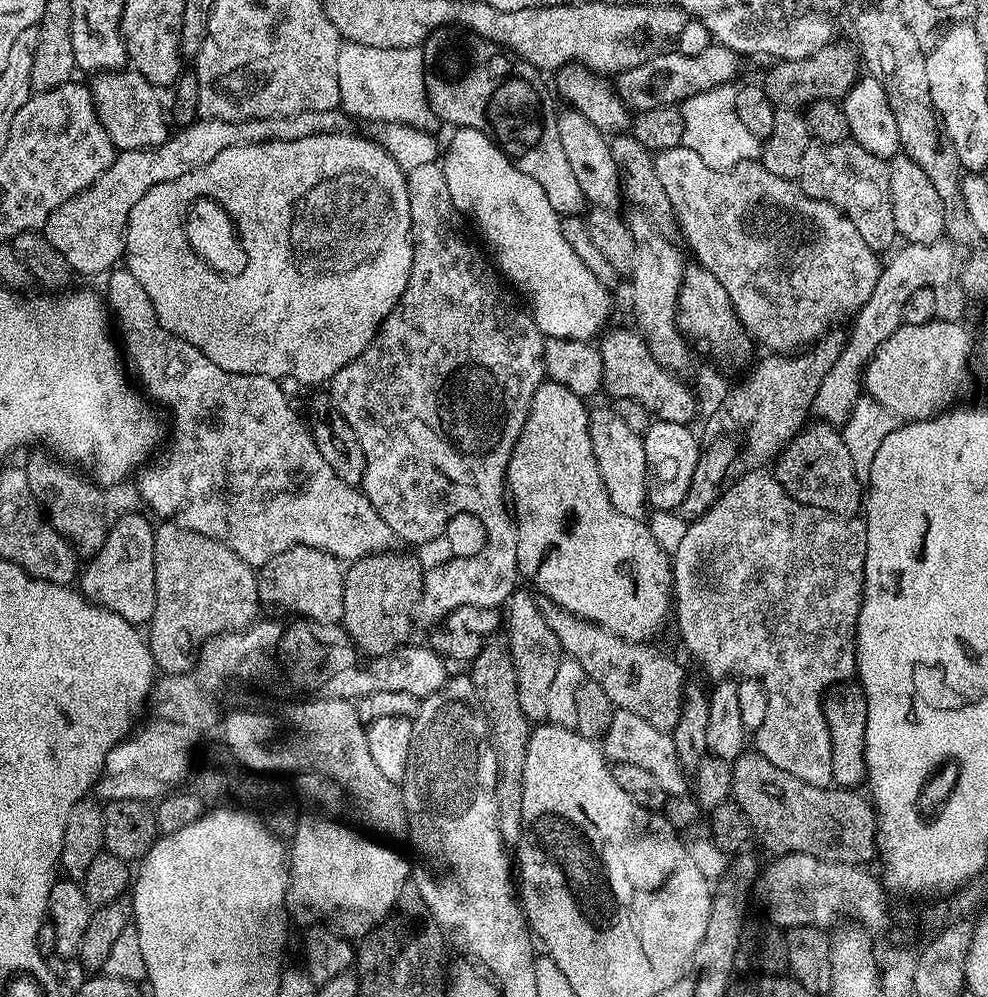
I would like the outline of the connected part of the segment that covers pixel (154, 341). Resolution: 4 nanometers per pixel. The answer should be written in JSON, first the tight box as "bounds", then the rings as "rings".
{"bounds":[106,266,397,570],"rings":[[[120,266],[109,271],[106,279],[108,279],[106,308],[114,321],[114,328],[118,336],[118,331],[120,331],[121,337],[119,336],[119,339],[122,341],[123,351],[126,353],[130,364],[130,359],[132,359],[132,364],[136,367],[141,382],[144,383],[145,389],[143,388],[143,391],[157,405],[165,404],[172,411],[172,452],[165,454],[164,461],[157,468],[141,467],[135,477],[135,480],[137,479],[136,484],[140,487],[141,498],[160,515],[160,518],[172,518],[175,517],[172,516],[175,512],[185,512],[188,515],[188,520],[186,519],[187,527],[193,528],[195,532],[203,536],[213,536],[218,542],[222,542],[230,550],[234,550],[234,554],[238,554],[238,558],[242,558],[242,562],[246,562],[253,570],[263,568],[266,562],[270,562],[270,558],[282,554],[282,550],[290,550],[299,544],[329,552],[341,562],[351,562],[360,560],[362,557],[374,552],[389,551],[395,545],[392,543],[397,543],[396,532],[386,524],[382,514],[378,514],[378,510],[374,510],[374,506],[363,491],[355,484],[342,482],[342,478],[338,478],[334,474],[334,470],[330,470],[330,466],[326,466],[326,458],[322,458],[322,454],[318,454],[318,446],[314,446],[314,438],[312,433],[308,431],[307,423],[302,419],[301,413],[299,416],[292,409],[287,394],[280,389],[282,387],[281,381],[272,380],[262,374],[234,374],[230,370],[222,370],[222,366],[214,366],[214,362],[210,362],[210,358],[206,358],[206,354],[202,354],[202,350],[198,350],[198,346],[190,346],[190,342],[178,338],[170,330],[166,330],[160,325],[146,290],[142,290],[138,278],[134,278],[134,274],[130,274],[127,267]]]}

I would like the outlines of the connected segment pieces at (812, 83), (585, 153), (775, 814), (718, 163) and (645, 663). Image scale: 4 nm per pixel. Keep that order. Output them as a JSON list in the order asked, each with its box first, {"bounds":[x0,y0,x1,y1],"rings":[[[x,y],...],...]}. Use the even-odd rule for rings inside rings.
[{"bounds":[762,42,862,110],"rings":[[[833,42],[822,50],[814,50],[814,54],[806,58],[776,60],[773,68],[762,79],[762,86],[770,102],[777,108],[804,110],[809,104],[819,100],[843,101],[845,94],[862,76],[862,64],[858,59],[857,49],[849,44]]]},{"bounds":[557,107,622,209],"rings":[[[565,107],[557,115],[558,138],[562,138],[562,151],[566,153],[566,159],[570,162],[573,173],[578,178],[578,186],[582,186],[582,194],[589,205],[598,208],[619,209],[622,200],[622,173],[614,162],[612,145],[609,137],[599,132],[578,110]]]},{"bounds":[731,750,878,866],"rings":[[[744,750],[737,757],[736,760],[731,761],[732,770],[732,794],[731,799],[740,807],[742,814],[746,814],[746,818],[752,824],[753,833],[759,834],[761,832],[760,840],[766,847],[772,851],[776,856],[785,856],[786,854],[810,854],[819,860],[826,860],[834,864],[855,864],[857,866],[871,865],[871,860],[874,861],[878,856],[878,849],[876,847],[876,809],[872,806],[872,801],[867,795],[859,796],[859,791],[842,788],[839,786],[829,786],[826,788],[819,788],[818,786],[810,786],[810,782],[802,782],[802,778],[794,778],[794,774],[786,774],[786,770],[778,770],[778,766],[774,766],[774,762],[770,762],[761,752],[755,750]]]},{"bounds":[683,84,762,170],"rings":[[[723,84],[717,88],[706,90],[702,94],[694,94],[683,101],[684,143],[683,147],[694,150],[702,162],[711,168],[727,170],[747,160],[759,161],[762,156],[762,142],[738,118],[738,110],[734,110],[734,98],[737,85]]]},{"bounds":[539,598,684,733],"rings":[[[547,598],[539,601],[542,618],[554,630],[565,657],[574,659],[582,666],[587,679],[598,682],[606,690],[606,698],[619,710],[630,710],[658,730],[671,733],[684,706],[684,668],[676,660],[663,656],[648,642],[624,640],[618,634],[606,630],[592,620],[584,620],[570,610],[558,606]]]}]

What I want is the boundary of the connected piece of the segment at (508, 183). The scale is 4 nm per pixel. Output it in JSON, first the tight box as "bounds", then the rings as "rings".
{"bounds":[442,128,613,340],"rings":[[[456,128],[453,133],[448,153],[442,156],[450,198],[454,198],[461,216],[480,227],[483,243],[496,251],[501,277],[528,299],[526,304],[538,330],[545,337],[571,340],[599,337],[612,312],[613,293],[586,270],[582,258],[566,242],[560,215],[550,206],[542,186],[530,174],[515,168],[508,155],[482,130]]]}

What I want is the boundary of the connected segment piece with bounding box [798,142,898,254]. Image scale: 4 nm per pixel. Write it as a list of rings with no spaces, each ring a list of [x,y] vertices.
[[[854,142],[809,143],[806,155],[802,158],[802,174],[798,183],[810,198],[825,200],[848,216],[850,222],[858,226],[862,238],[866,238],[866,244],[876,253],[883,253],[883,248],[891,249],[897,243],[888,168],[878,162],[877,157],[862,150],[862,146]]]

